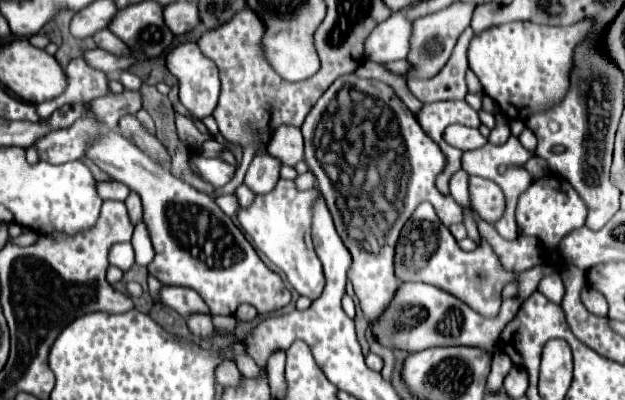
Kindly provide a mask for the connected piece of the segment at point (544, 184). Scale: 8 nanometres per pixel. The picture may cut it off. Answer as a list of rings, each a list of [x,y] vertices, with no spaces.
[[[550,173],[546,178],[538,179],[518,200],[516,208],[516,218],[518,218],[518,228],[520,234],[524,236],[536,236],[542,246],[556,256],[558,242],[574,228],[584,226],[586,218],[586,208],[582,198],[574,192],[571,184],[558,175]]]

